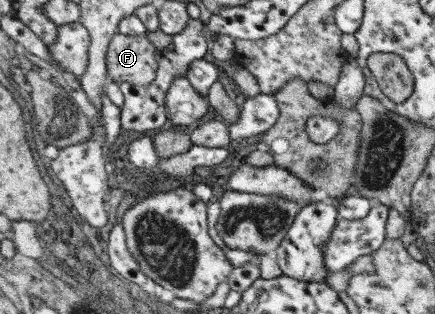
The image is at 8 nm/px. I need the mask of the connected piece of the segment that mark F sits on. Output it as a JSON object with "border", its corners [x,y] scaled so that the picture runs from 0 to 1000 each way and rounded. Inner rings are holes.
{"border":[[[269,102],[246,146],[241,210],[255,264],[343,274],[361,245],[359,146],[336,108],[292,115]]]}

